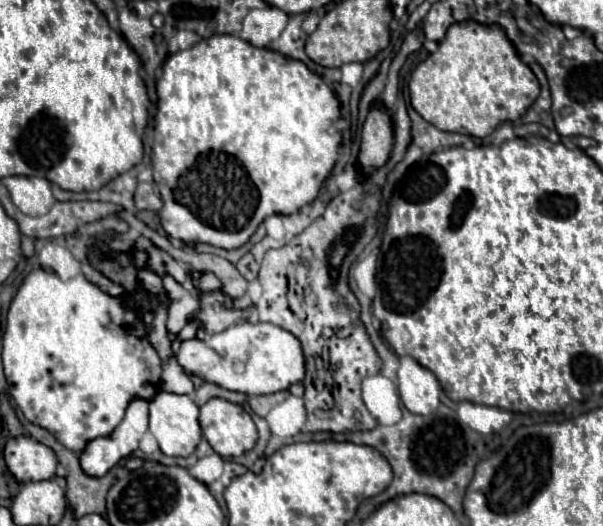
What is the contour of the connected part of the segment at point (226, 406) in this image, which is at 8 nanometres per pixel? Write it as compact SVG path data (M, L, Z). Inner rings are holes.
M210 399L200 407L200 427L212 449L222 457L240 457L258 441L250 413L226 399Z

